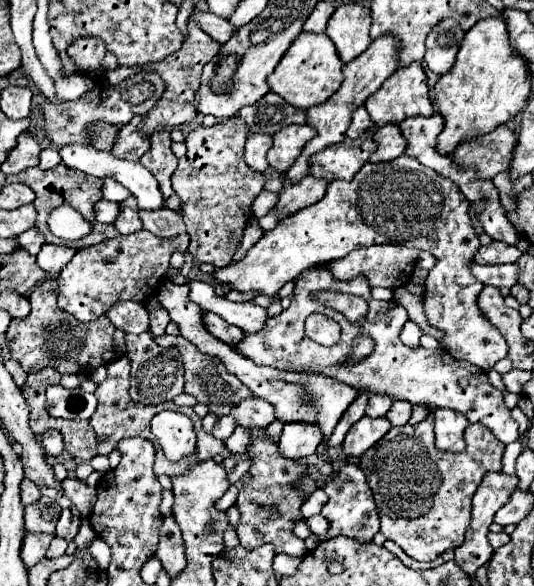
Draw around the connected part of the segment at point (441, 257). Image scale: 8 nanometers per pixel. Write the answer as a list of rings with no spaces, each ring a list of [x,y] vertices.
[[[400,155],[388,163],[366,163],[352,181],[332,181],[320,203],[284,217],[248,249],[244,259],[216,269],[212,277],[240,293],[272,297],[304,269],[346,257],[356,245],[400,245],[402,239],[412,239],[410,247],[426,249],[436,257],[436,265],[426,277],[422,301],[428,323],[446,333],[440,345],[452,357],[488,371],[496,361],[506,357],[508,345],[476,307],[482,283],[468,273],[468,265],[480,241],[474,233],[468,207],[470,203],[456,183],[408,155]]]

